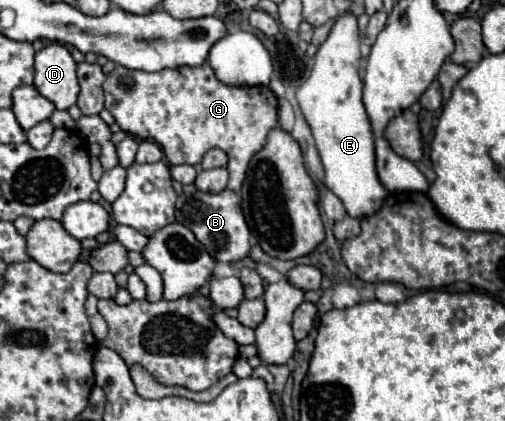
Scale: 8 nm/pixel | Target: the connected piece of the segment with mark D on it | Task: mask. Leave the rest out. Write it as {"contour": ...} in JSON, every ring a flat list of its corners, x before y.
{"contour":[[52,43,36,53,34,87,48,97,56,109,70,109,76,105,80,85,76,77,76,61,64,45]]}

